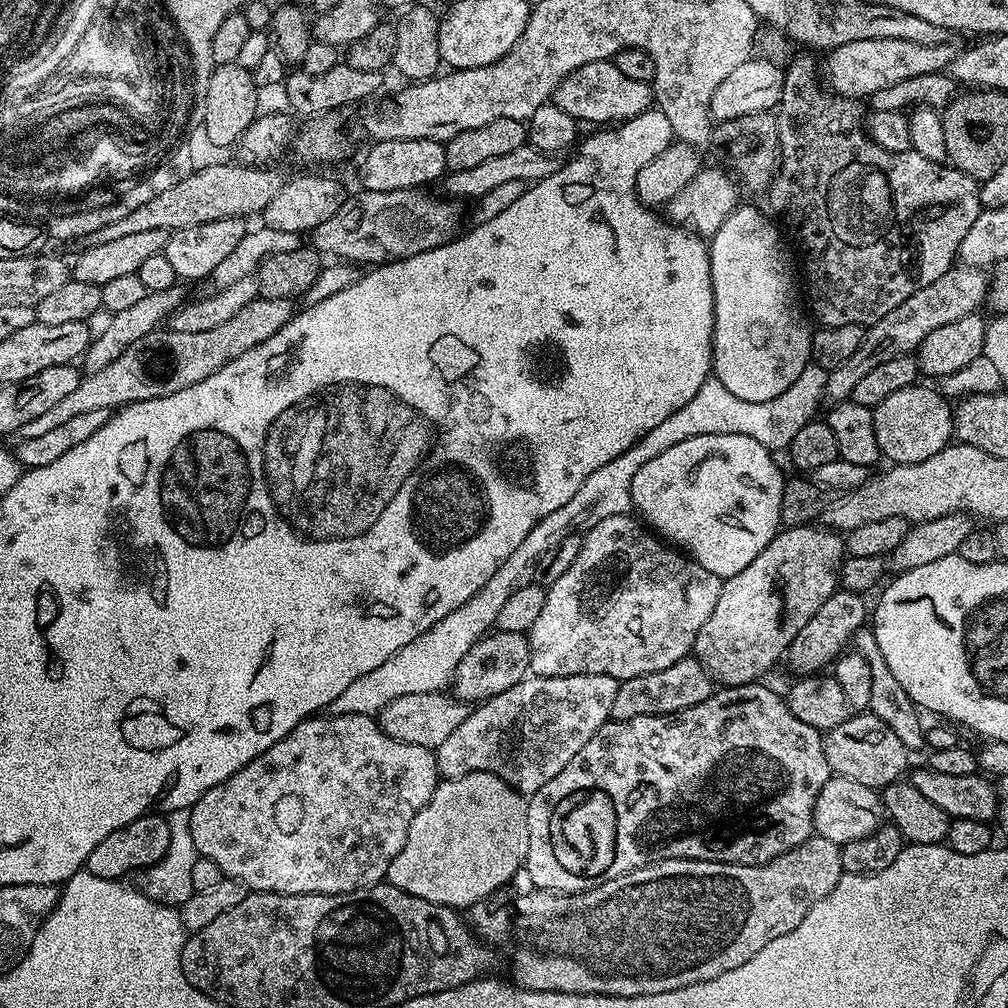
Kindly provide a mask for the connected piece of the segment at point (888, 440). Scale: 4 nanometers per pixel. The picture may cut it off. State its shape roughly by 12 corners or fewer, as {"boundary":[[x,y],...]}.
{"boundary":[[903,388],[872,413],[881,457],[926,462],[953,443],[953,405]]}

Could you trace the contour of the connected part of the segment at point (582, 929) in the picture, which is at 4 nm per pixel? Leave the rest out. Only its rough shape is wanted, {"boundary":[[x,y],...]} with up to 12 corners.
{"boundary":[[657,860],[573,896],[493,892],[517,988],[662,994],[790,934],[845,875]]}

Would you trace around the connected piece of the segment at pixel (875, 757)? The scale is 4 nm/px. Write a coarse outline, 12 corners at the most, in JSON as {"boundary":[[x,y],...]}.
{"boundary":[[871,714],[823,733],[835,775],[883,790],[910,749]]}

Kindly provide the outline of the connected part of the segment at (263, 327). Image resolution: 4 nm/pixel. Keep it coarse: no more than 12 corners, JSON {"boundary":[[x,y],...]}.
{"boundary":[[257,298],[234,318],[148,332],[39,418],[29,440],[77,414],[178,394],[291,320]]}

